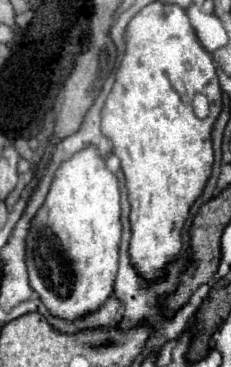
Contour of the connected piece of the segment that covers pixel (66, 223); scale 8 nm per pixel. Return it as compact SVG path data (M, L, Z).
M90 146L74 154L58 168L48 198L32 220L32 228L26 238L26 264L30 274L30 286L38 292L52 316L62 320L78 320L104 306L104 302L112 296L114 290L120 234L122 224L118 180L106 168L104 160L96 154L96 148Z

